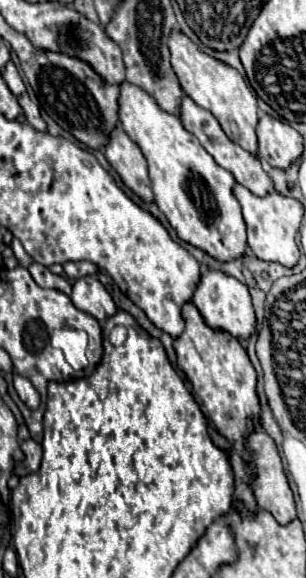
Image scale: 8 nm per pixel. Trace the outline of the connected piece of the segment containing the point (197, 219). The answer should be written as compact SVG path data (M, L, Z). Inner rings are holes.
M127 81L119 89L119 125L143 151L155 203L177 235L219 261L245 255L245 221L241 217L241 205L233 197L235 177L219 167L199 139L181 125L179 117L163 111L147 91Z

